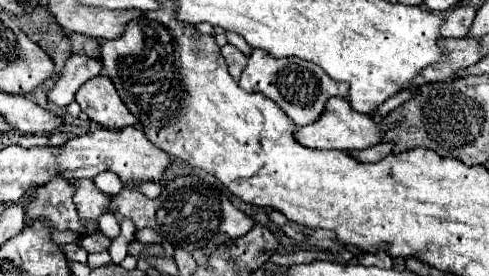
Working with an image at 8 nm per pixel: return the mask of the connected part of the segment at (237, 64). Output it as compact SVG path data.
M225 45L225 47L221 47L221 53L223 53L223 57L225 57L227 65L229 65L229 73L231 73L231 77L233 77L235 81L239 81L241 71L243 71L243 67L247 65L247 57L245 57L239 49L235 49L233 45Z

